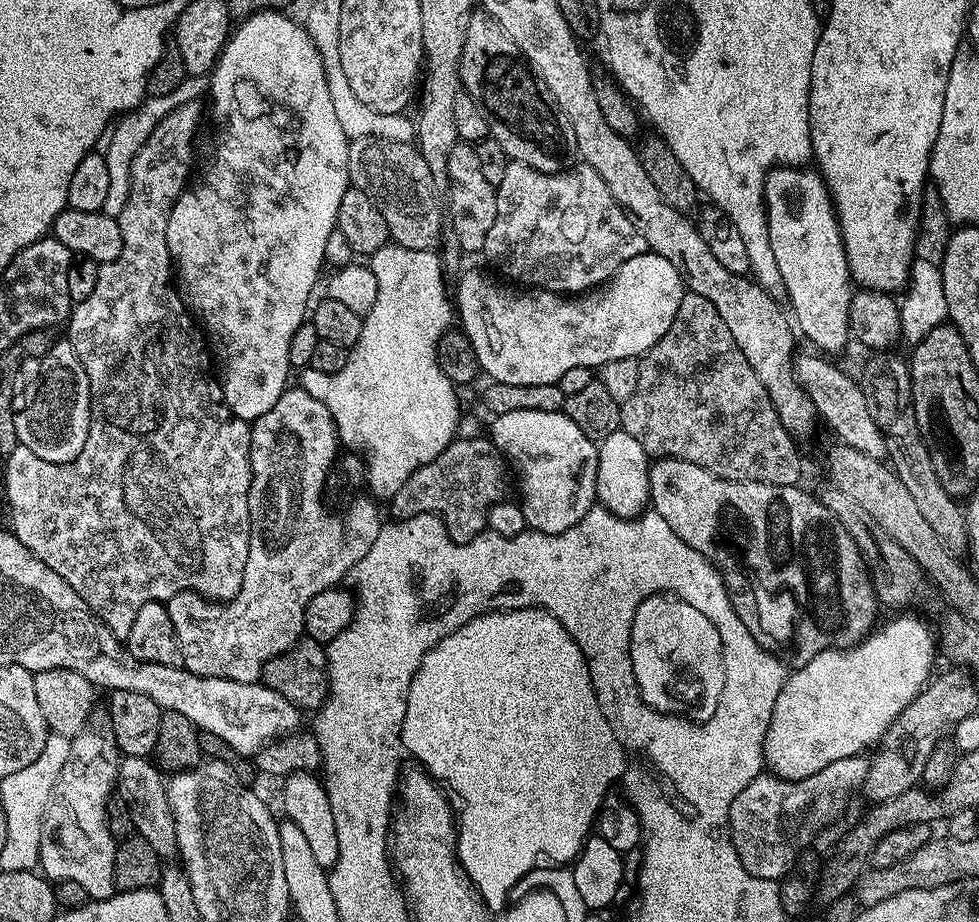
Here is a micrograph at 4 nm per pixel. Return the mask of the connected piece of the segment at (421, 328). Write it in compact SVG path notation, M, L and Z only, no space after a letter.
M389 242L370 257L370 267L378 280L378 298L363 317L364 325L358 342L347 349L346 366L342 366L338 374L303 369L299 383L318 402L322 402L326 410L330 410L343 447L366 457L367 491L376 498L390 498L406 478L414 474L414 470L434 462L434 458L438 458L438 454L442 454L442 450L446 450L446 446L450 446L457 437L456 427L462 413L460 400L456 397L458 388L450 378L446 378L436 361L436 343L453 323L454 304L450 299L449 285L448 288L444 285L446 273L439 255L433 251L409 252L406 246Z

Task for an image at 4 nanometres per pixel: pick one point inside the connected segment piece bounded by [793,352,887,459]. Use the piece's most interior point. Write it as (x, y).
(838, 399)

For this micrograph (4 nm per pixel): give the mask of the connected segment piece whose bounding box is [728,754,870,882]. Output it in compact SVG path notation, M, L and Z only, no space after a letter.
M861 754L830 762L830 766L825 766L823 770L810 774L810 778L801 780L783 780L780 776L771 774L756 776L754 782L750 782L750 786L746 786L746 790L742 790L742 794L738 794L738 798L734 798L730 806L728 831L732 833L732 844L742 866L746 866L746 870L750 870L754 878L766 878L769 882L783 881L795 869L797 860L813 847L812 839L823 828L830 827L847 810L852 795L863 789L868 777L869 763L869 757Z

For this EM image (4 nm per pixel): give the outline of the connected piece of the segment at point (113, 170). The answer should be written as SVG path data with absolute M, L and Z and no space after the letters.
M188 76L182 82L182 86L178 86L178 90L173 90L171 94L158 94L157 96L148 96L145 100L133 110L133 112L125 112L123 116L115 121L114 127L111 129L110 135L107 137L108 149L103 149L102 155L106 162L106 174L110 174L110 186L106 193L106 202L103 211L108 216L120 217L122 214L122 206L126 206L126 194L130 194L130 166L134 162L134 158L138 154L138 150L142 150L142 146L146 142L146 138L150 138L150 134L154 134L154 126L158 126L158 122L162 122L162 118L166 118L168 114L174 110L178 110L178 106L182 106L186 102L203 97L209 91L210 84L207 79L198 76Z

